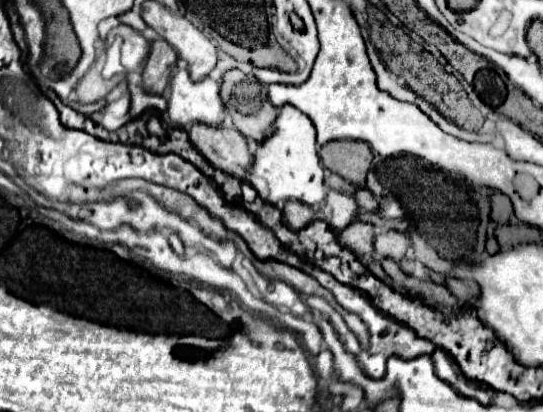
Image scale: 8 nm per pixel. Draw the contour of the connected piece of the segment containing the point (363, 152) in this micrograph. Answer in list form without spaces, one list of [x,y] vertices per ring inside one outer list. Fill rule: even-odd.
[[[330,141],[320,149],[326,169],[348,179],[356,187],[366,187],[366,173],[372,161],[370,147],[362,141]]]

